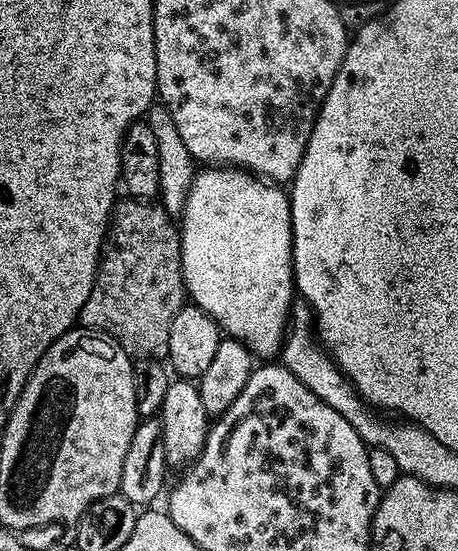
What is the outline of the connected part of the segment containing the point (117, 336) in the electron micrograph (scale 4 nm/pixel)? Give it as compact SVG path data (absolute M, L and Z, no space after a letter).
M140 197L128 198L132 199L126 200L121 207L119 204L110 216L110 234L98 264L96 284L92 286L90 297L86 297L86 305L82 305L78 323L84 329L99 329L133 356L164 357L168 354L172 318L186 303L184 274L180 268L180 240L173 220L163 206L155 203L155 207L152 201Z

